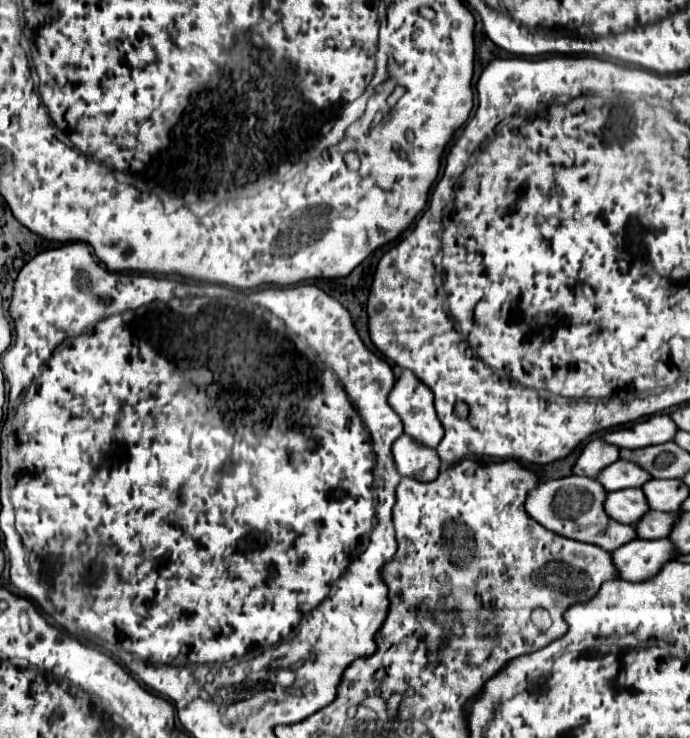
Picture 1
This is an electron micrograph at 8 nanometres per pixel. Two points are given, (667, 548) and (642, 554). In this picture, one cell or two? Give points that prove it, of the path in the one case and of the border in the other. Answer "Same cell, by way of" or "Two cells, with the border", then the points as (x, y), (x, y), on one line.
Same cell, by way of (654, 549)

